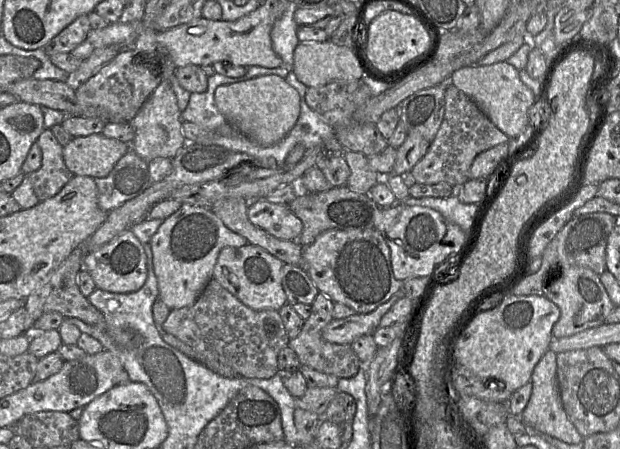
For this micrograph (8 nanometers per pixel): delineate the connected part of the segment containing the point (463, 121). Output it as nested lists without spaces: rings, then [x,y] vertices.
[[[451,83],[446,85],[445,110],[442,124],[430,143],[429,149],[424,157],[413,167],[411,172],[406,175],[408,182],[419,184],[434,185],[445,182],[451,186],[464,185],[469,180],[471,165],[480,153],[502,143],[508,143],[510,137],[499,130],[480,108],[467,95],[460,91]]]

